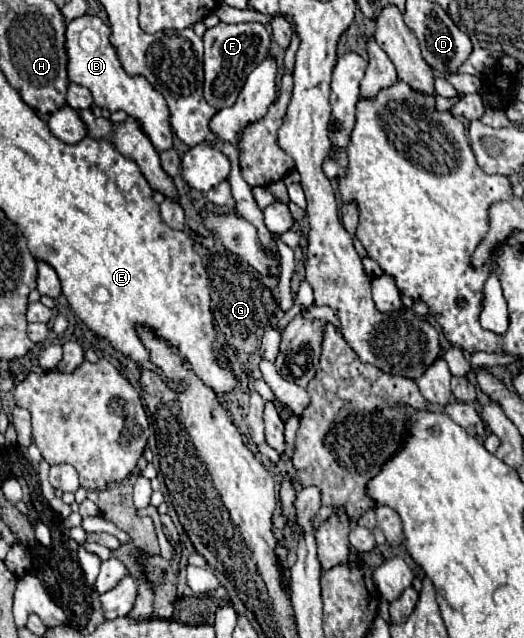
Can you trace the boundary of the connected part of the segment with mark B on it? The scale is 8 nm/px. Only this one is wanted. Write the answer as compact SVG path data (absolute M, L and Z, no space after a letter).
M81 16L73 22L67 22L67 54L69 54L69 80L75 84L81 84L85 88L91 90L93 94L93 104L99 108L105 108L109 112L117 112L117 110L125 110L131 118L135 118L143 130L143 134L151 140L151 144L155 146L157 152L165 152L171 148L173 144L173 130L171 130L171 122L169 122L169 108L163 100L163 96L159 96L159 92L155 92L151 88L151 84L147 84L147 80L143 80L143 76L129 76L123 72L115 48L109 42L109 26L103 24L97 16Z

